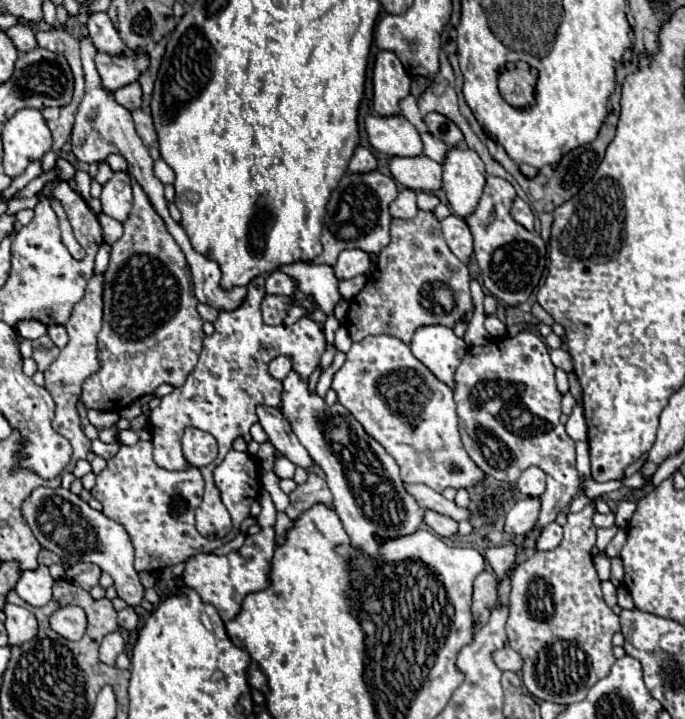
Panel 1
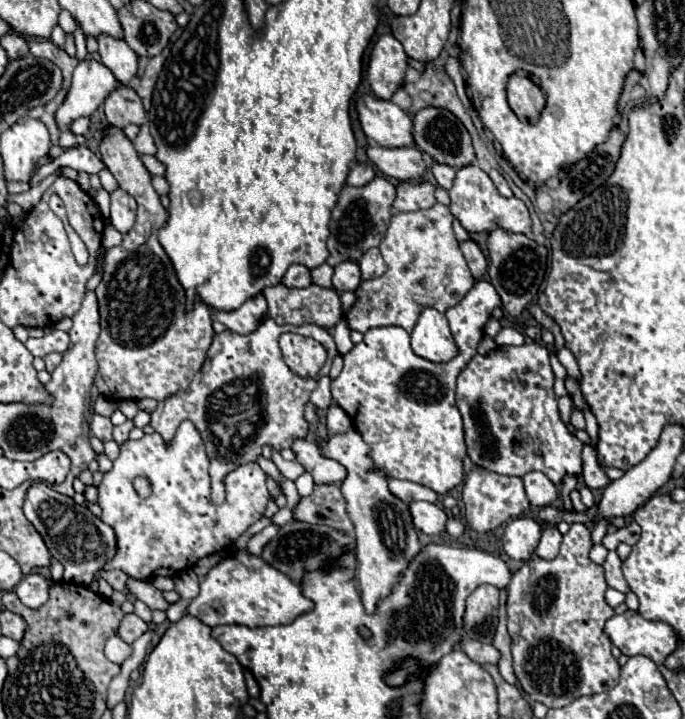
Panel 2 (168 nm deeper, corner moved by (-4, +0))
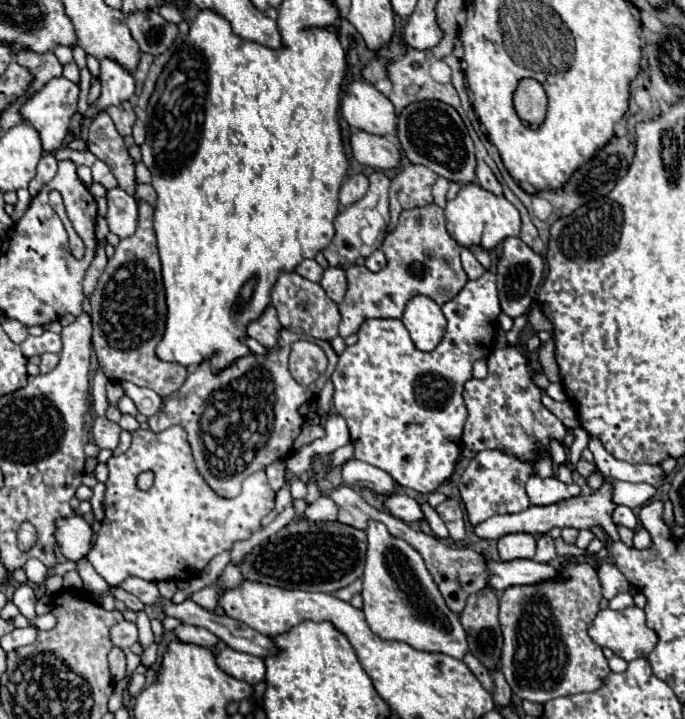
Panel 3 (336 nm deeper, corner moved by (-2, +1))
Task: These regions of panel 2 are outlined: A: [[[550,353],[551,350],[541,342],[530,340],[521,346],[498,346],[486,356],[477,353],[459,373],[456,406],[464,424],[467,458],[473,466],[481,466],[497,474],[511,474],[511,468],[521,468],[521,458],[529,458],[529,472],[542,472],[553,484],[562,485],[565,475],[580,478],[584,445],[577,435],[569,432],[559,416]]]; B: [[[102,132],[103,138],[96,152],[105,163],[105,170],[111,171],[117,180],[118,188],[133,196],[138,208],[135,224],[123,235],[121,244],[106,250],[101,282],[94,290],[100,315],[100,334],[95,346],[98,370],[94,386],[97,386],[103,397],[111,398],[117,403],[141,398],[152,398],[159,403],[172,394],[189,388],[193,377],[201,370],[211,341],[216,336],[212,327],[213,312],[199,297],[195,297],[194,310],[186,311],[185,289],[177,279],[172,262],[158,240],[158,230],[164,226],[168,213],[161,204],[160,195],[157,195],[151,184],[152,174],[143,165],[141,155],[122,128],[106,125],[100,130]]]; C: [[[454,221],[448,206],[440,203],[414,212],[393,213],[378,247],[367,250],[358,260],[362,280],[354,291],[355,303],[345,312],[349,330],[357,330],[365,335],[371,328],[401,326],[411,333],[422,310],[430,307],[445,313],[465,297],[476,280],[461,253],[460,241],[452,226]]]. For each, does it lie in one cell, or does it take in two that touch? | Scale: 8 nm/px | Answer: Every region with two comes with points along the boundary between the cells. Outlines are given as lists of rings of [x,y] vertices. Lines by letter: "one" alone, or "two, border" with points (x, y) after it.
A: one
B: one
C: two, border (378, 247), (385, 261), (386, 268), (381, 275), (362, 280)

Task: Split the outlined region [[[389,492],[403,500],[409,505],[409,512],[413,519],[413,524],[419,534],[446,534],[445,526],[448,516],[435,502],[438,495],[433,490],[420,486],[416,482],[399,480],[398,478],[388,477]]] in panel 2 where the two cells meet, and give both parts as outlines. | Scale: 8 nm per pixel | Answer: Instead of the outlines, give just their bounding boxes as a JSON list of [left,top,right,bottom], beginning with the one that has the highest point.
[[388,477,438,503],[408,501,448,536]]

